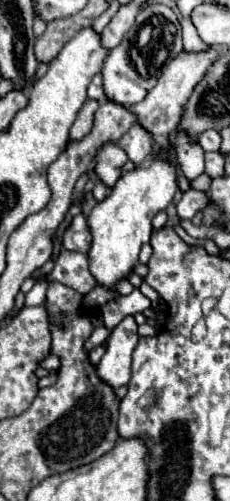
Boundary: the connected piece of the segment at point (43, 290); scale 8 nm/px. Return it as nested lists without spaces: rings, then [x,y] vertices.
[[[43,280],[36,282],[32,289],[25,294],[32,295],[32,299],[26,300],[25,306],[38,306],[44,304],[48,286],[48,283]]]

